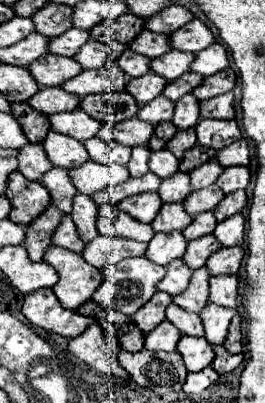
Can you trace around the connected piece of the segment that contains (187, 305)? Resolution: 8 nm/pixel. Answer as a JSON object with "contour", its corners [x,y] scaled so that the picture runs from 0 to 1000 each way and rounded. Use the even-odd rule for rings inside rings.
{"contour":[[[774,663],[728,672],[721,697],[713,697],[713,712],[691,727],[660,732],[653,737],[653,752],[675,757],[698,772],[751,777],[781,757],[781,727],[789,727],[781,692],[789,692],[789,672]]]}

